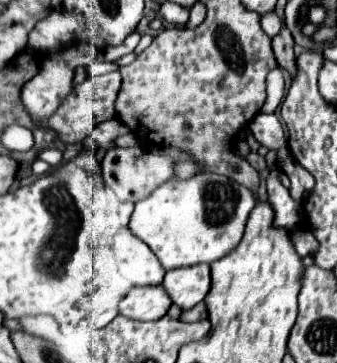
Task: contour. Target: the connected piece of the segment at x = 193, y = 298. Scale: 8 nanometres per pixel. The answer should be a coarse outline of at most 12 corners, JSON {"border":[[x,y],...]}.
{"border":[[208,264],[168,270],[162,286],[182,310],[210,292]]}

